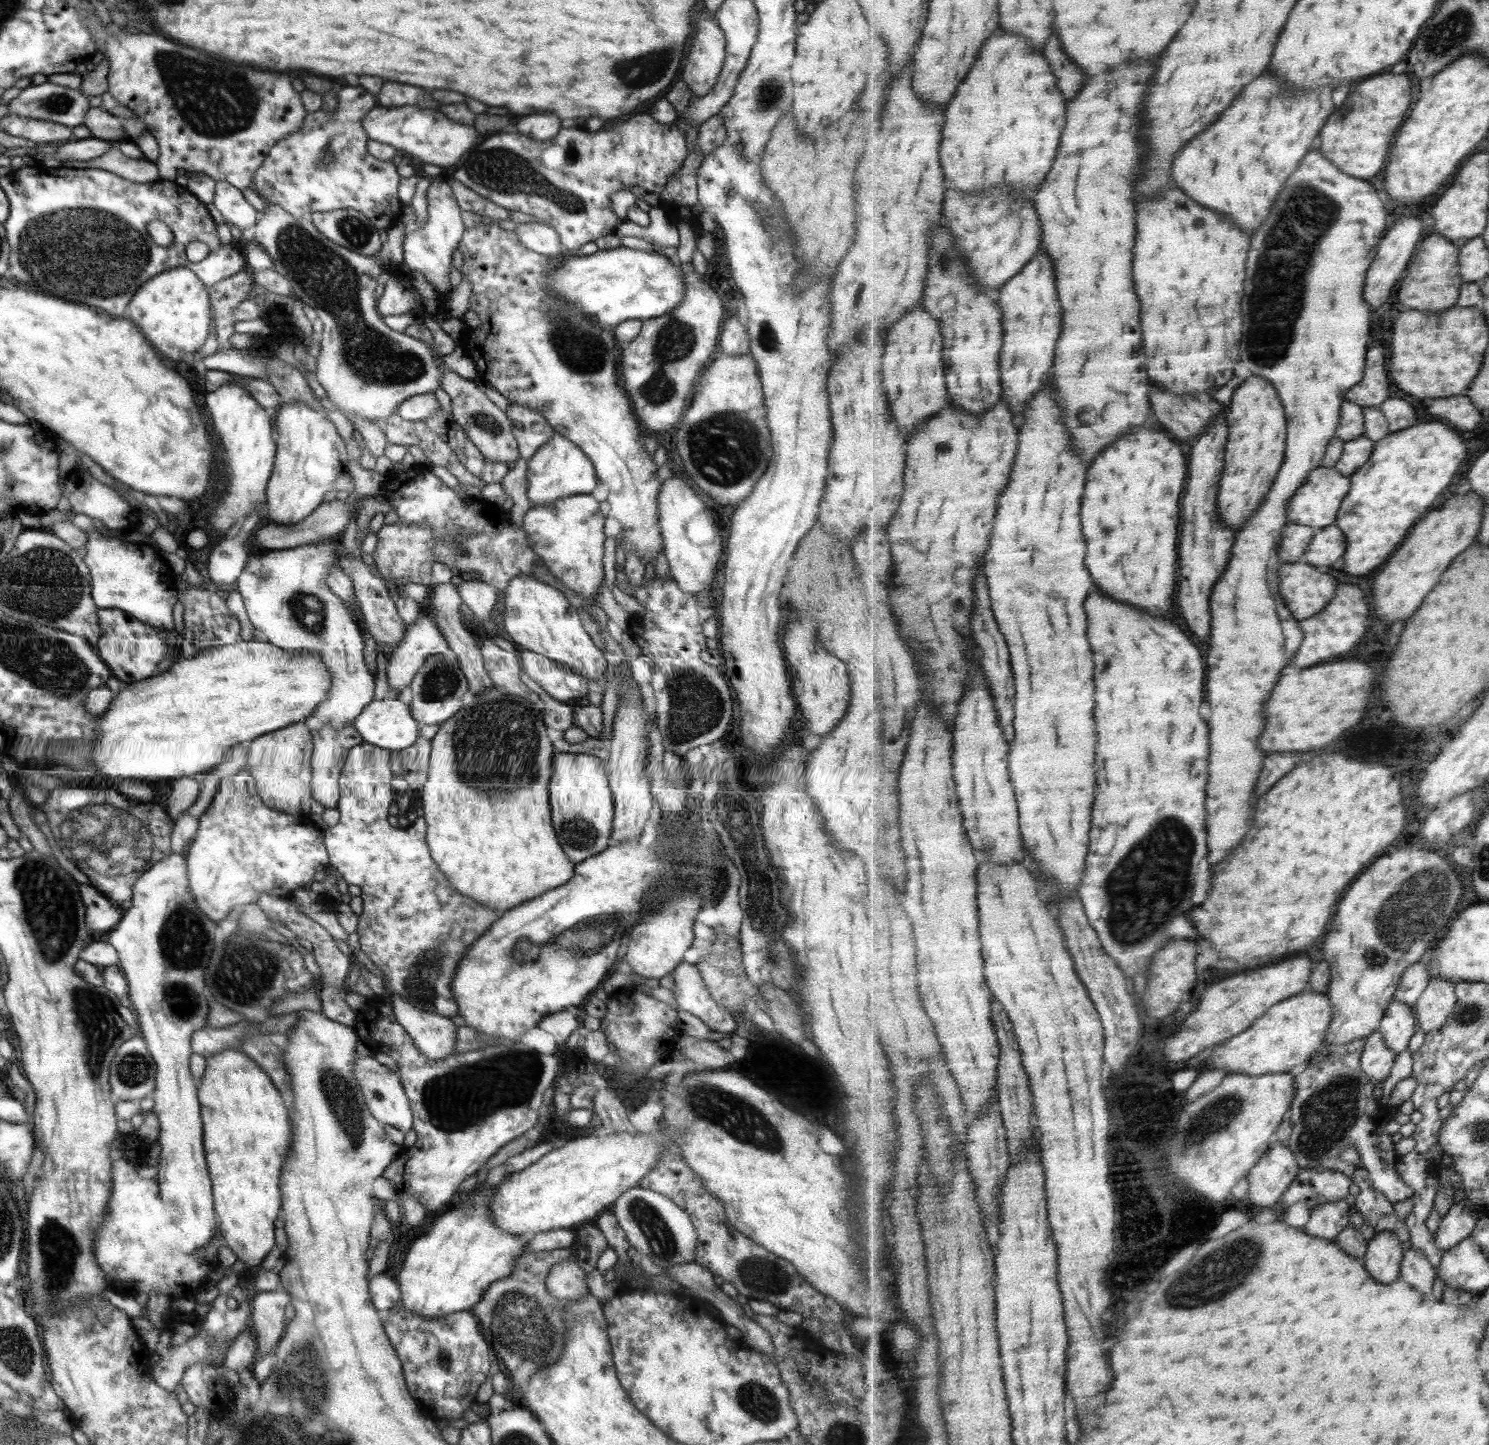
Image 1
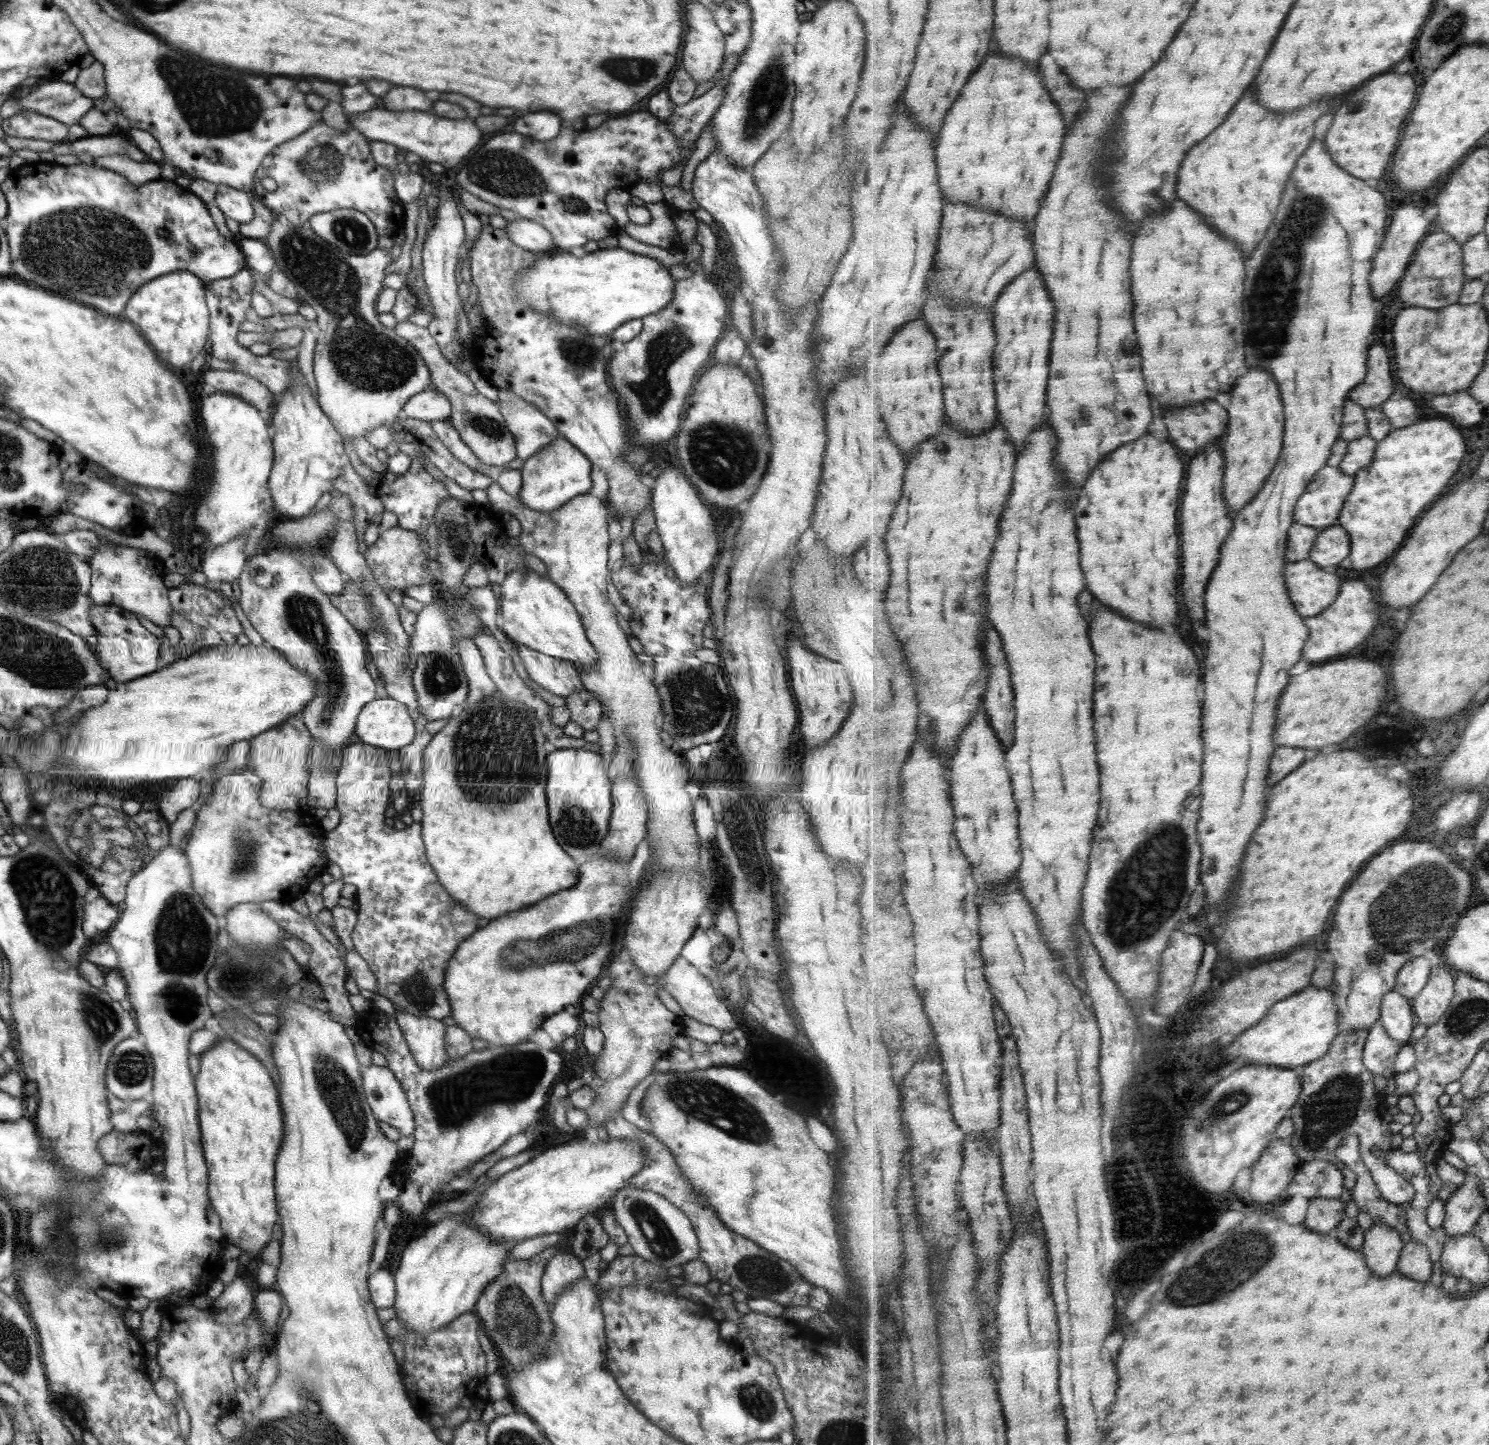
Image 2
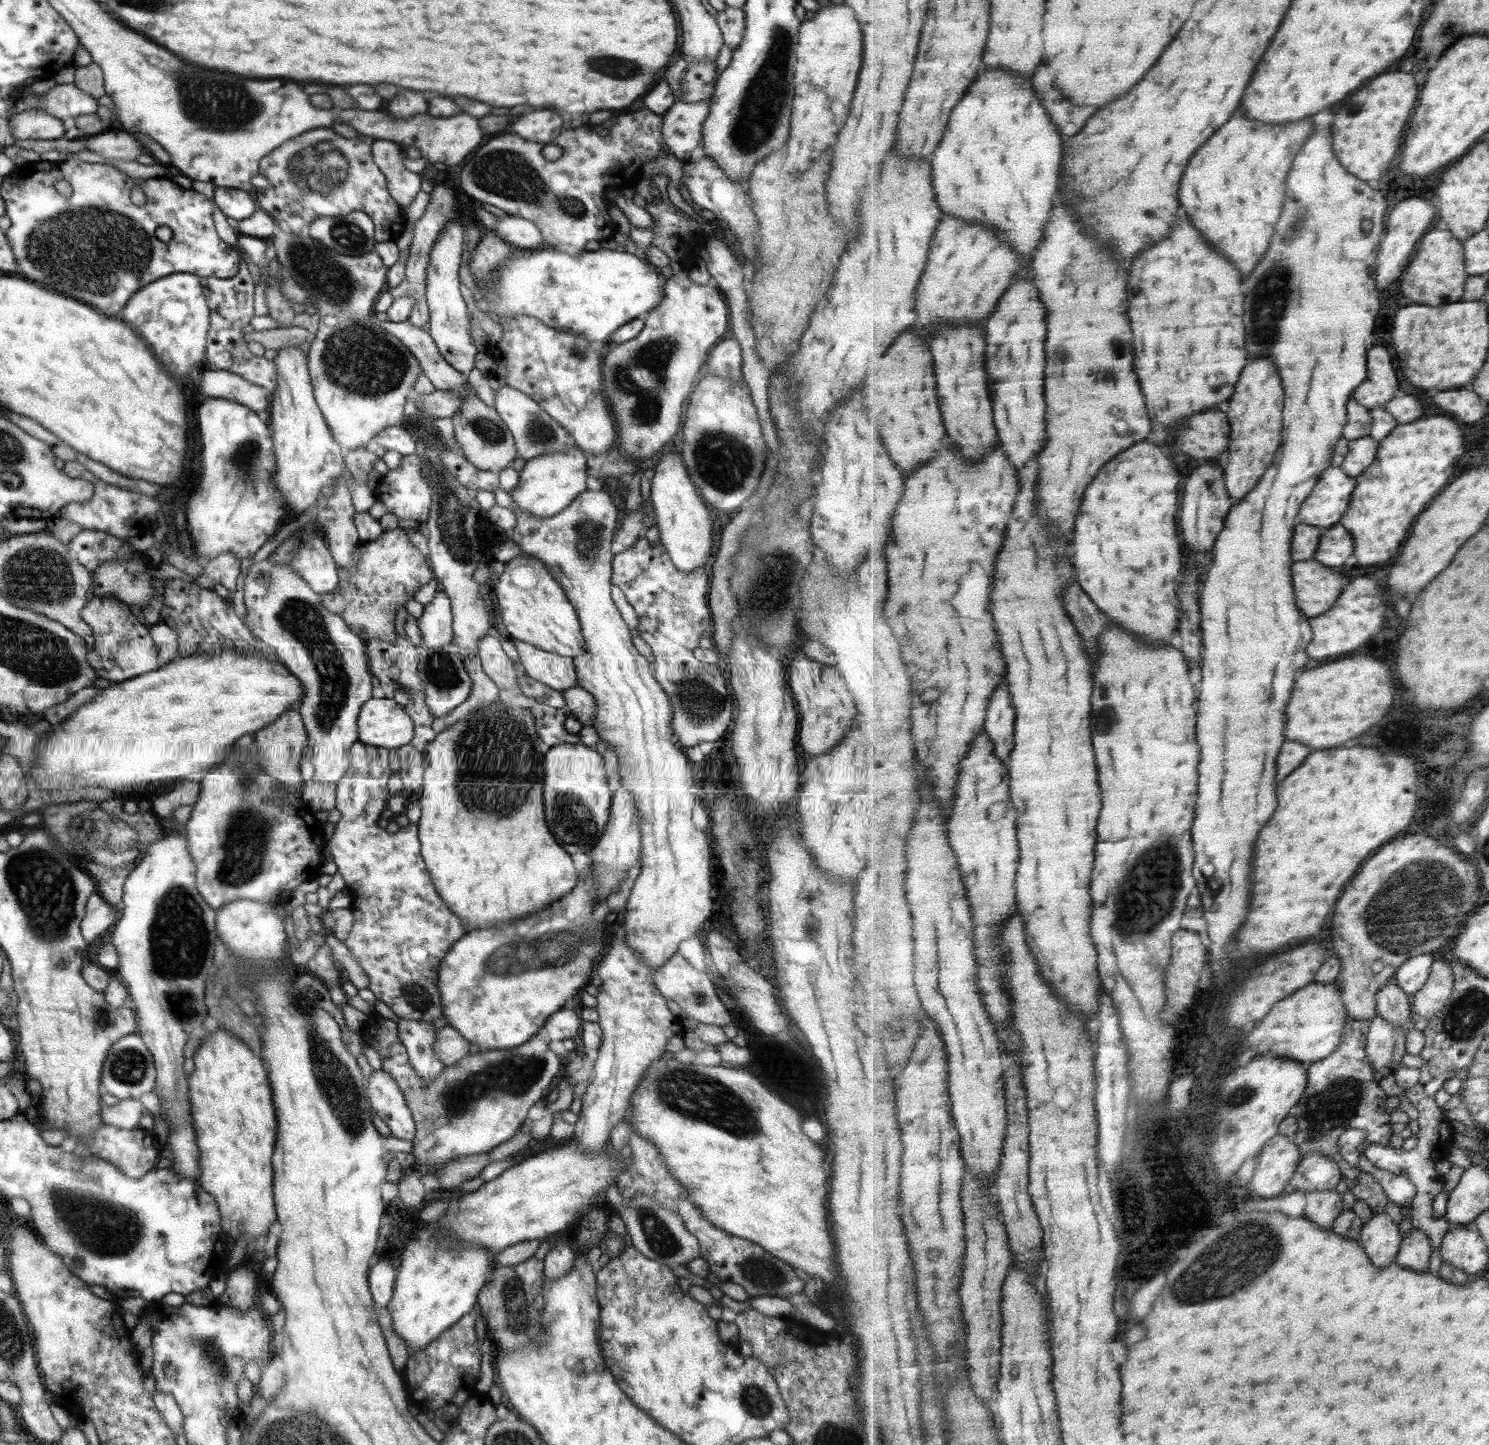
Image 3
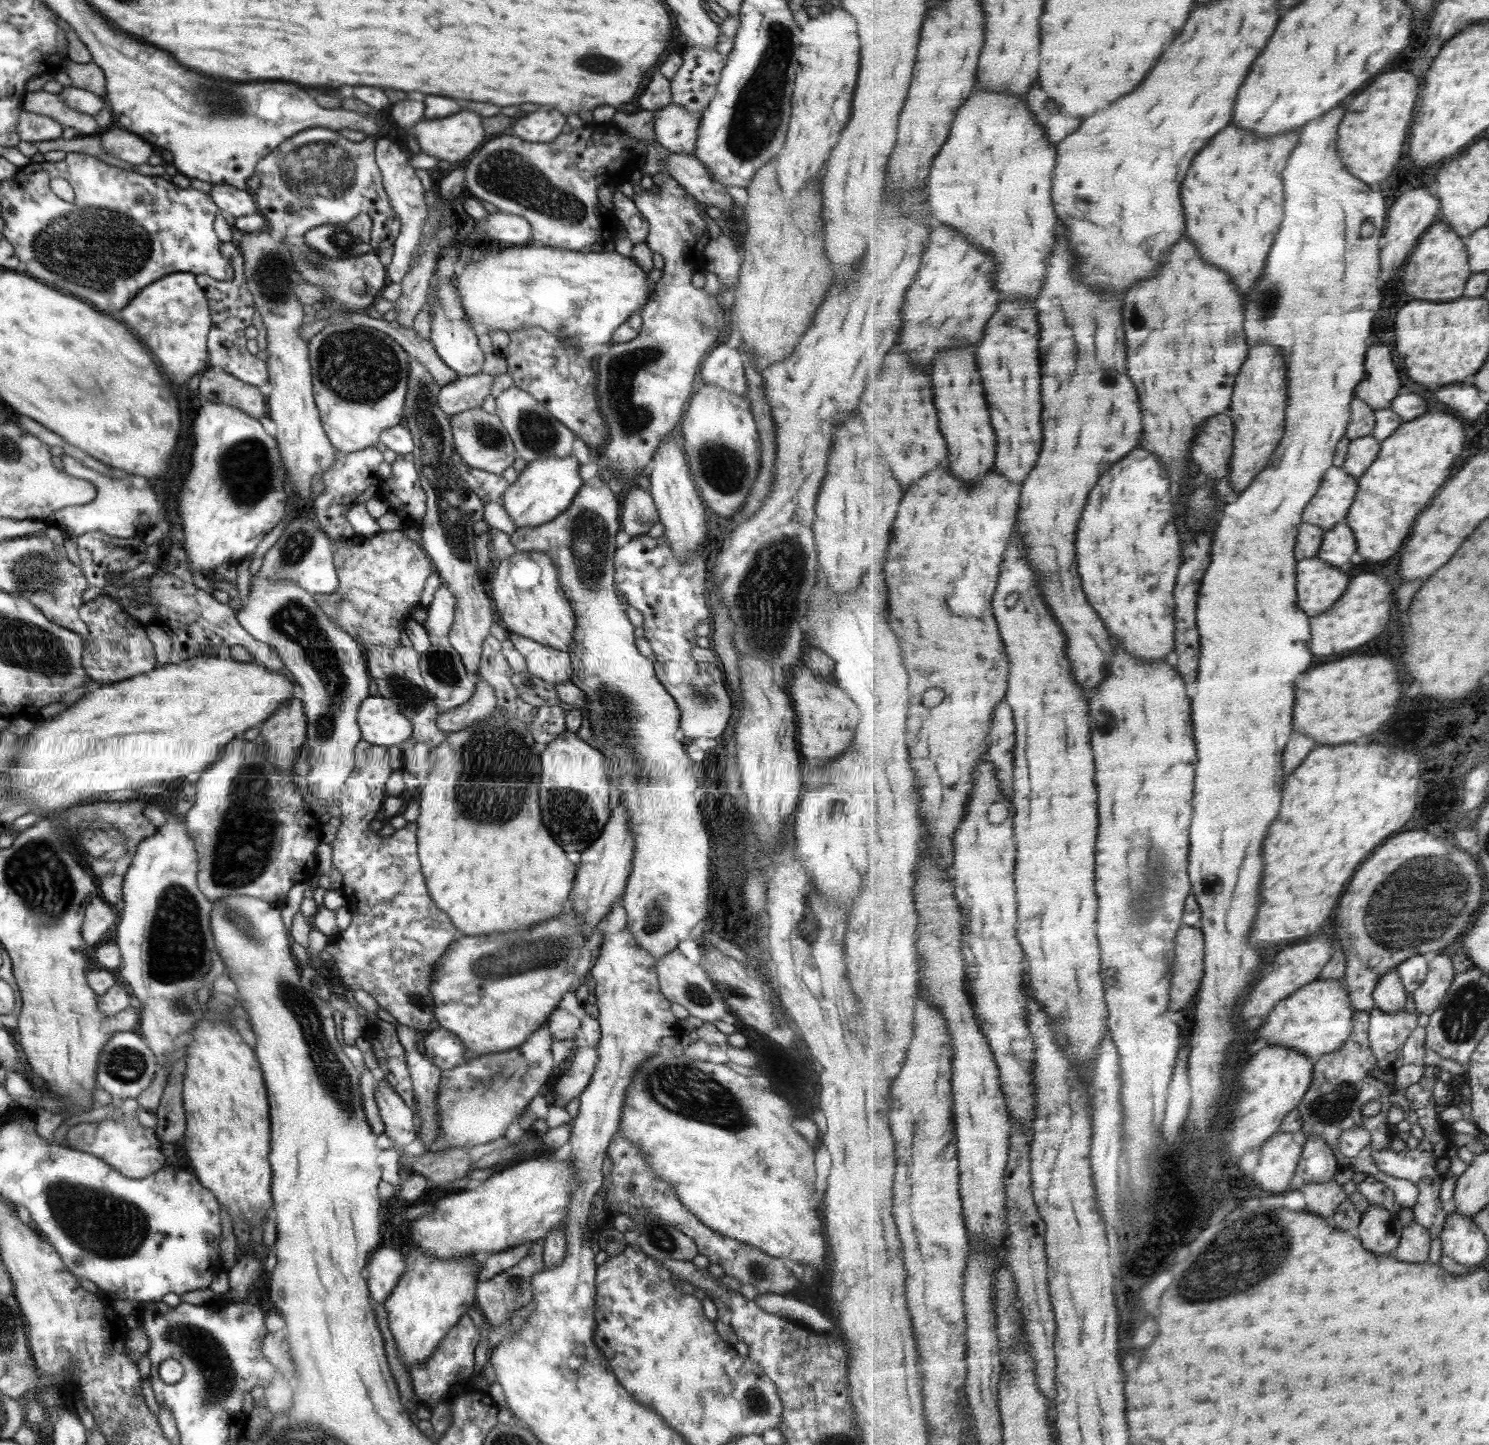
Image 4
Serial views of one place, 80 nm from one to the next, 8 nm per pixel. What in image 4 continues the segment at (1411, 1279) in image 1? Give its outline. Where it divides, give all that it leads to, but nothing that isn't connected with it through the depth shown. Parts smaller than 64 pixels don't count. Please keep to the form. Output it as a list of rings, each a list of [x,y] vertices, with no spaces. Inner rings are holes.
[[[1417,1220],[1405,1226],[1403,1240],[1394,1253],[1402,1262],[1424,1264],[1430,1261],[1432,1252],[1432,1233]]]

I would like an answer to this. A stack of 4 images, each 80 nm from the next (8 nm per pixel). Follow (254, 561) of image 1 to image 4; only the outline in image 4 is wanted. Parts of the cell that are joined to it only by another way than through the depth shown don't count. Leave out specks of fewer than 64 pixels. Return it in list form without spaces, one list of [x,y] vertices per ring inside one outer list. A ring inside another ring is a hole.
[[[257,573],[252,577],[250,594],[246,604],[238,611],[237,619],[242,628],[260,642],[276,649],[287,669],[299,682],[304,690],[301,701],[304,714],[307,716],[308,746],[307,763],[310,771],[306,776],[308,791],[316,799],[324,799],[328,814],[332,817],[341,815],[338,795],[344,789],[355,765],[355,748],[362,741],[362,731],[357,725],[357,714],[360,702],[368,698],[368,682],[372,679],[368,674],[366,654],[361,651],[360,645],[347,632],[344,632],[331,618],[315,603],[313,596],[300,589],[296,583],[281,580],[270,583],[267,578],[259,578]]]

